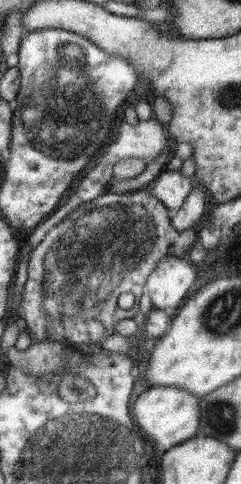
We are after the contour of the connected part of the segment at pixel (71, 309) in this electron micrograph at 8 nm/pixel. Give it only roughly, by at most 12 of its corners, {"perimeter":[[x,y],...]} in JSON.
{"perimeter":[[148,188],[75,207],[31,253],[35,342],[101,346],[161,258],[187,257]]}

